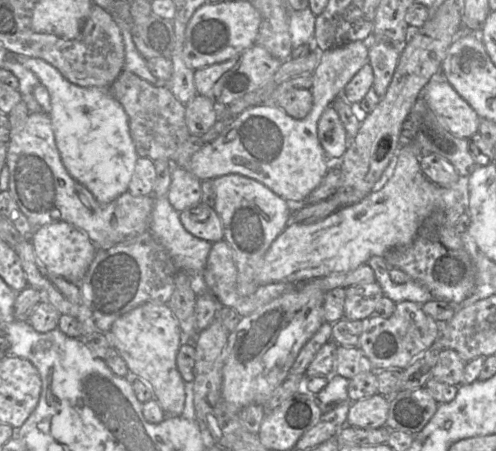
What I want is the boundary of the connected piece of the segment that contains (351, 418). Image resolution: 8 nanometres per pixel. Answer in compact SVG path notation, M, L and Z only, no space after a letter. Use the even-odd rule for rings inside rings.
M379 393L351 402L347 425L362 429L376 429L386 426L389 411L389 398Z

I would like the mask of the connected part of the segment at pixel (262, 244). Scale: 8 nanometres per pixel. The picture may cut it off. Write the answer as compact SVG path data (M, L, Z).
M231 173L216 177L212 180L215 193L214 210L219 215L223 225L223 240L233 250L235 265L237 269L237 292L243 297L252 295L257 287L256 268L262 260L275 238L287 227L291 221L291 204L275 194L264 184L252 178Z

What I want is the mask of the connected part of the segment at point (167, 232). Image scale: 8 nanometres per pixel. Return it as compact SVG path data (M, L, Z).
M167 196L155 198L150 230L171 256L177 270L202 275L212 243L190 234L181 224Z

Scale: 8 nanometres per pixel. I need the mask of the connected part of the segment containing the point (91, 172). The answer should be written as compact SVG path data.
M13 55L14 59L32 71L50 95L49 117L55 142L67 172L86 187L102 205L109 204L128 191L139 158L129 131L129 119L121 105L109 92L109 87L81 87L68 81L54 66L43 59Z

